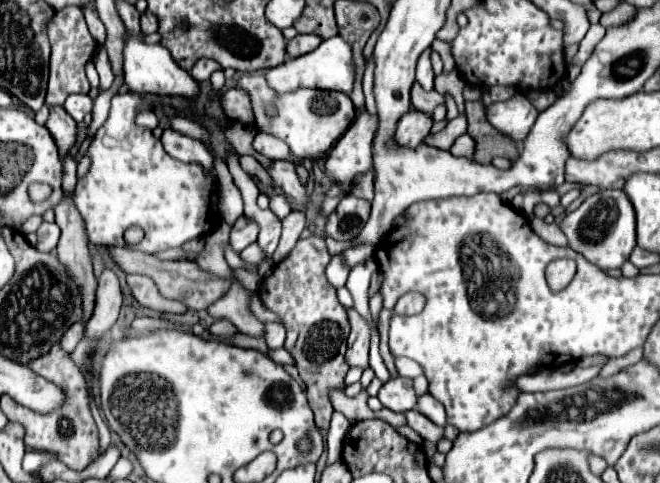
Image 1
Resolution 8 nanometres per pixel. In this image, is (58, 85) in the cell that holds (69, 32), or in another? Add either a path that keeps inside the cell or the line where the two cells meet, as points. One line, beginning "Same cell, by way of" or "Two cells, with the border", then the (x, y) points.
Same cell, by way of (55, 65), (55, 83)

